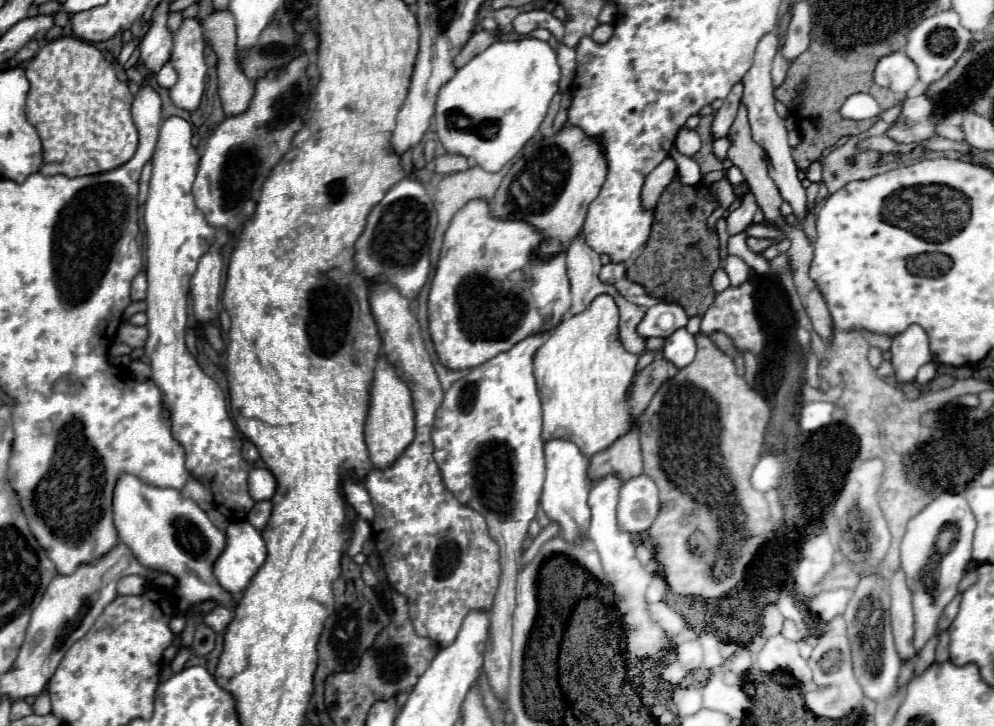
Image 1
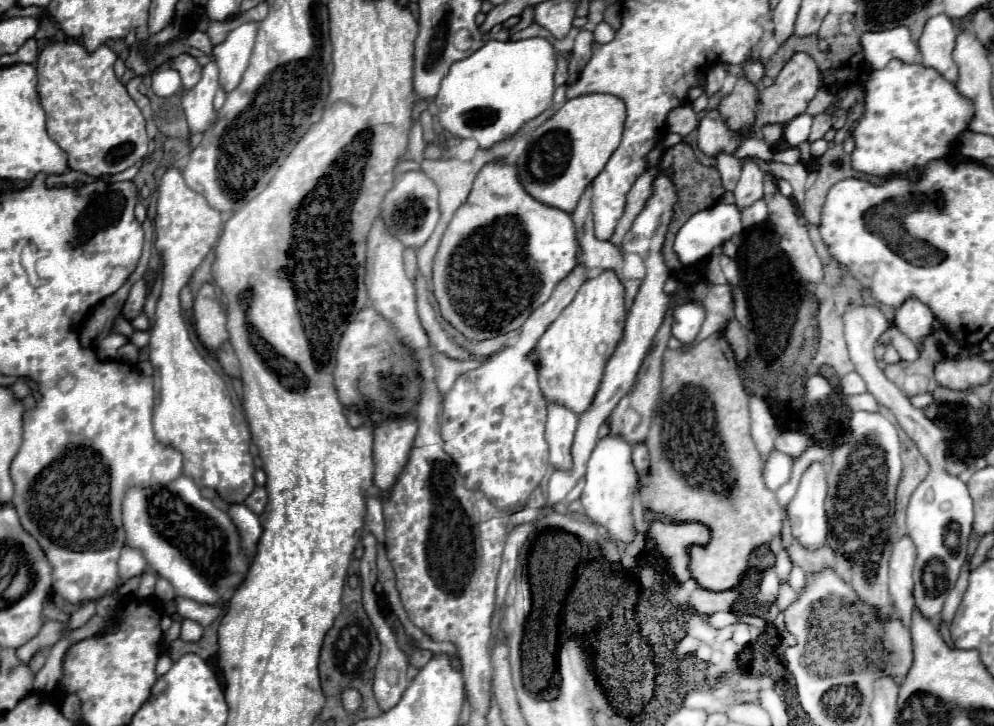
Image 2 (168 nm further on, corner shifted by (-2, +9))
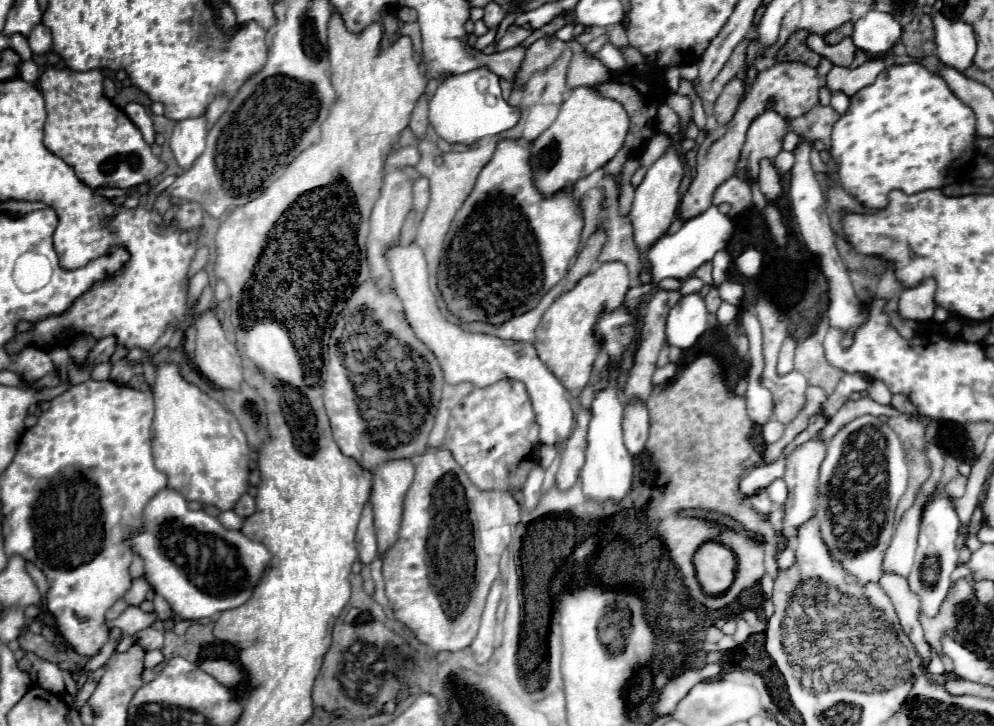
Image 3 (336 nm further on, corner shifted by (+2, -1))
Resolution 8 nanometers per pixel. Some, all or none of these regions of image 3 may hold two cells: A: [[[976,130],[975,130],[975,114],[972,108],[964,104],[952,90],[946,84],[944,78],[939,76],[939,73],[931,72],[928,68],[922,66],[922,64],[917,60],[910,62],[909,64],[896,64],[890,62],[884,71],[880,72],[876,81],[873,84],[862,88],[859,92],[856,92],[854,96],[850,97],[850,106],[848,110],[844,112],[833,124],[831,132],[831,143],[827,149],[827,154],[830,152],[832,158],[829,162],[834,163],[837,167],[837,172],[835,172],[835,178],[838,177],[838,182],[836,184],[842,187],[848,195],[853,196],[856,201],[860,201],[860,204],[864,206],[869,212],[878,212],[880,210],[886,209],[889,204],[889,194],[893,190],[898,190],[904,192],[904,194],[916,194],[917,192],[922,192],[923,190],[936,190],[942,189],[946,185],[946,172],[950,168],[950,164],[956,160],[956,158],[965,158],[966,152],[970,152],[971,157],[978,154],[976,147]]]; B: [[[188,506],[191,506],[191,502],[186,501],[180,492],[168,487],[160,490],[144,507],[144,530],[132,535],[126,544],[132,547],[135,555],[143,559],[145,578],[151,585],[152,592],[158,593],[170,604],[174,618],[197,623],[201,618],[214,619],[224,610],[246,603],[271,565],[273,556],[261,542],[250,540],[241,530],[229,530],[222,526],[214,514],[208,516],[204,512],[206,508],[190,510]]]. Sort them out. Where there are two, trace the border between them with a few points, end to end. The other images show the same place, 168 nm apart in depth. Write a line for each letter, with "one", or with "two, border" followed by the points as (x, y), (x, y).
A: one
B: one

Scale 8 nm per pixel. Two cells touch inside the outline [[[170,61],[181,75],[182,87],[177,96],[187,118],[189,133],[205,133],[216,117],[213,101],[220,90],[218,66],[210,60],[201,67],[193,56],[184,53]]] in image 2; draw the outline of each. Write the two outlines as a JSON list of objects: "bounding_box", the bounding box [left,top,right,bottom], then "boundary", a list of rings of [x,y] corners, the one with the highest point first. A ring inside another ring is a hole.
[{"bounding_box":[170,53,201,89],"boundary":[[[183,53],[170,61],[171,66],[181,75],[182,87],[192,89],[200,80],[201,66],[197,60],[193,56]]]},{"bounding_box":[177,60,219,134],"boundary":[[[214,60],[201,67],[200,80],[192,89],[179,88],[177,96],[187,118],[190,134],[205,133],[215,121],[213,101],[218,90],[219,70]]]}]

